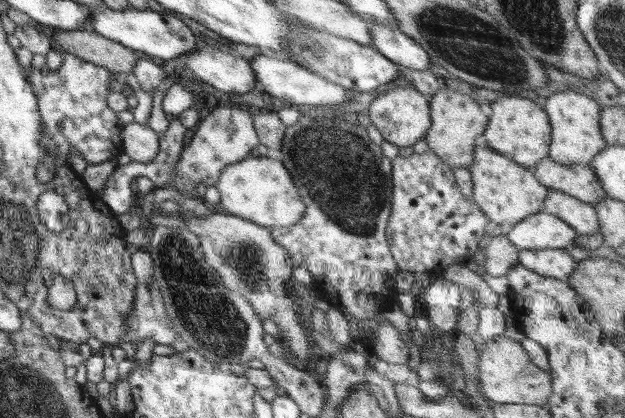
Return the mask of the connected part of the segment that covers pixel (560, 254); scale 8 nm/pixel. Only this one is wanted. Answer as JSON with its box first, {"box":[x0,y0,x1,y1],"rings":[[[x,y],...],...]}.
{"box":[518,249,577,282],"rings":[[[565,249],[518,250],[521,266],[547,278],[566,282],[573,274],[577,261]]]}

